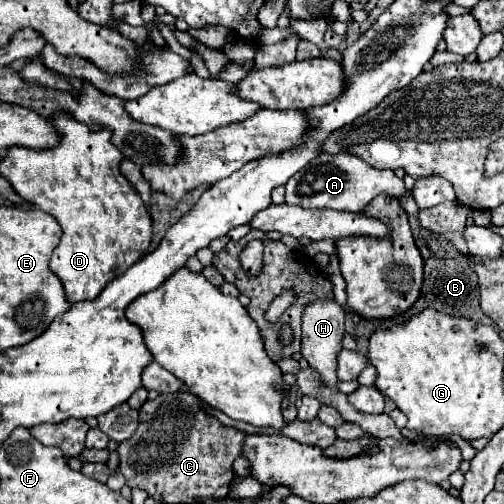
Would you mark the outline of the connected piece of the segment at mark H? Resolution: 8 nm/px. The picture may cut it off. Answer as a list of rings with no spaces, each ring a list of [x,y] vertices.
[[[318,300],[308,304],[302,316],[302,356],[308,360],[310,368],[320,376],[322,384],[328,388],[338,388],[336,380],[336,352],[340,352],[344,340],[344,310],[334,300]]]

